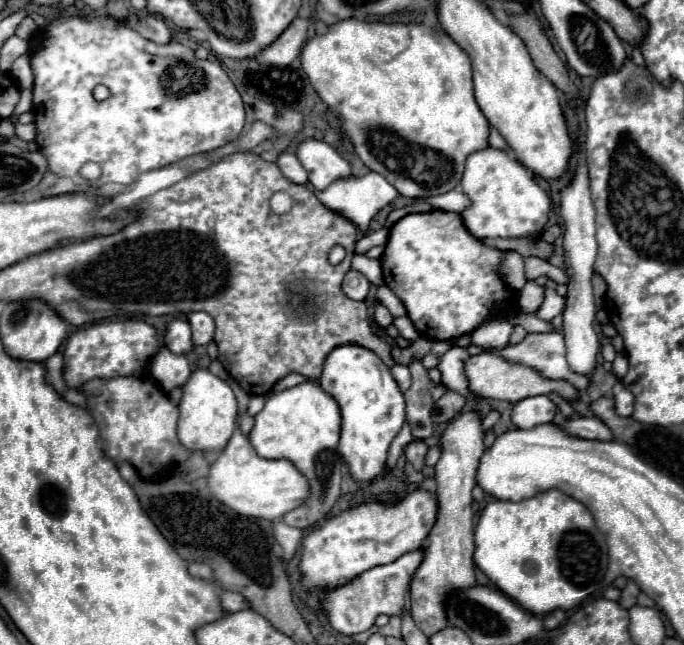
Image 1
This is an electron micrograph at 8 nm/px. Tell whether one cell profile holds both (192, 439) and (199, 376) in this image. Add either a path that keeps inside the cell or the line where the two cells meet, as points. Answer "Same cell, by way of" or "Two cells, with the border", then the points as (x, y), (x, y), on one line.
Same cell, by way of (190, 428), (207, 405)

